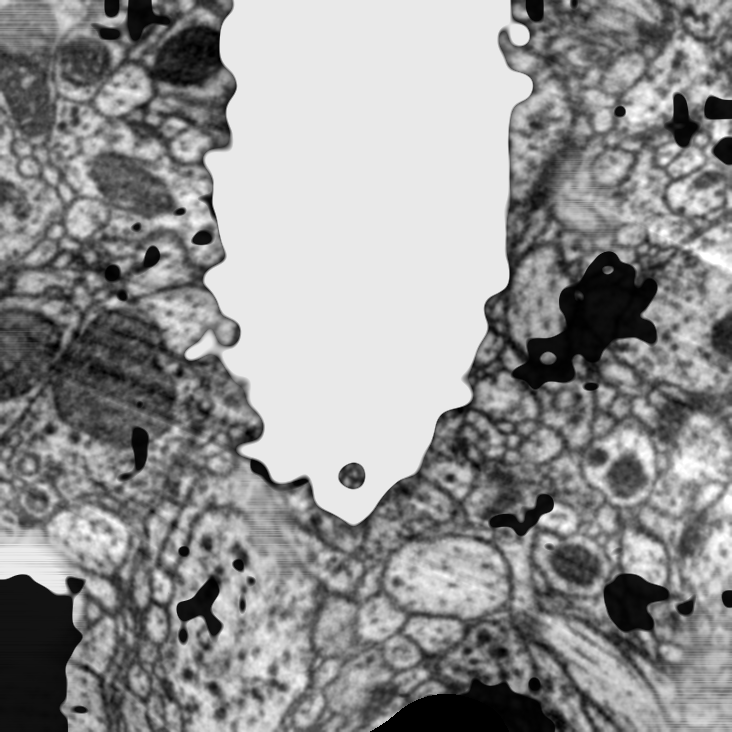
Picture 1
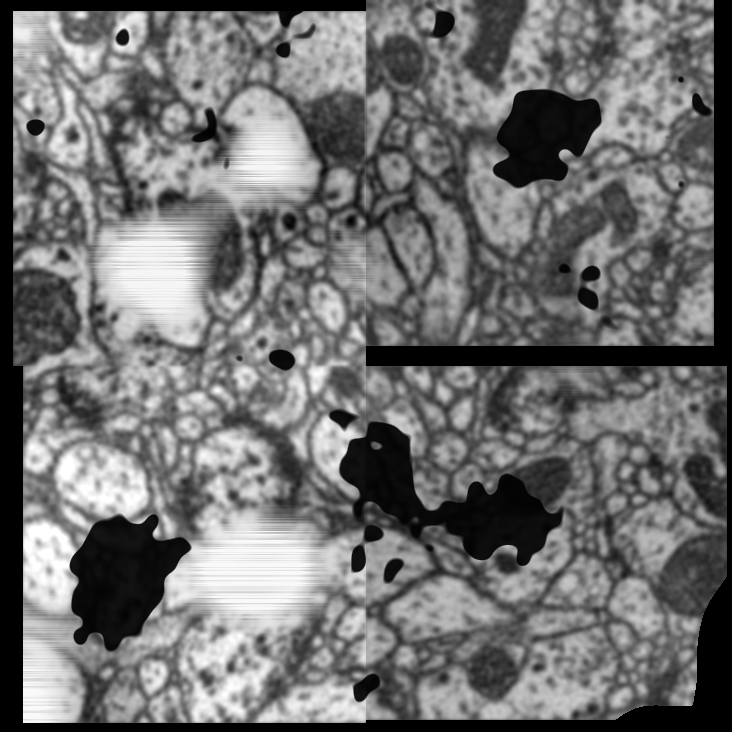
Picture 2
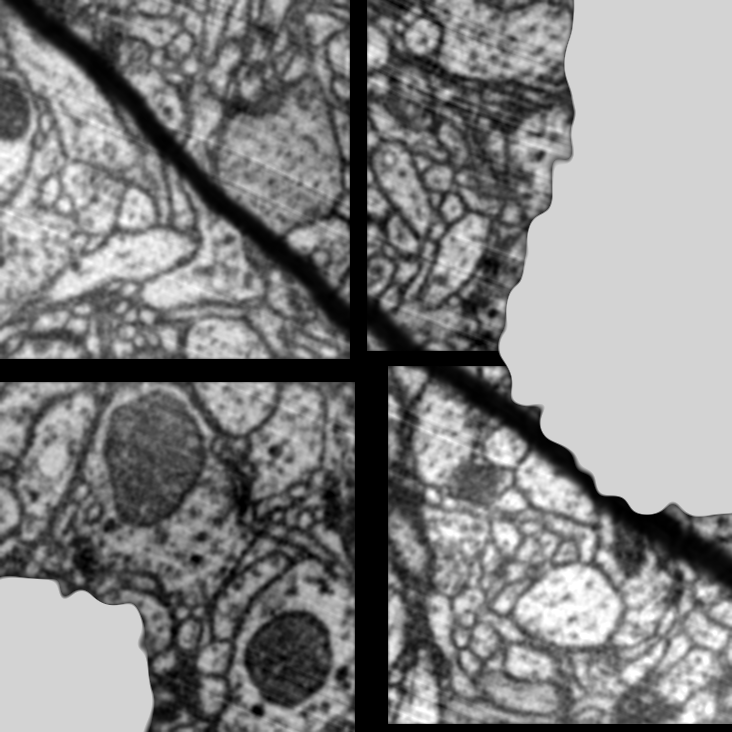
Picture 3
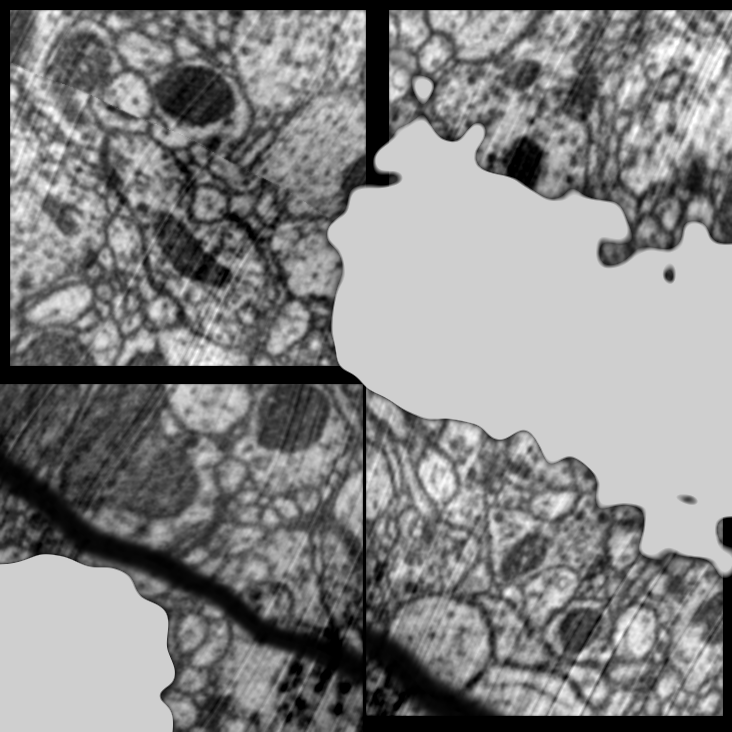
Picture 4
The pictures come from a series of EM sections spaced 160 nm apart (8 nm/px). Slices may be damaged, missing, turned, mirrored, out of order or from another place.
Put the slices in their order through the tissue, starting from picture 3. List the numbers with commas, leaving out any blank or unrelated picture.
3, 1, 4, 2

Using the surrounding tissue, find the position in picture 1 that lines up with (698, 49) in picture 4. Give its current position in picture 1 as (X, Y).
(697, 49)

